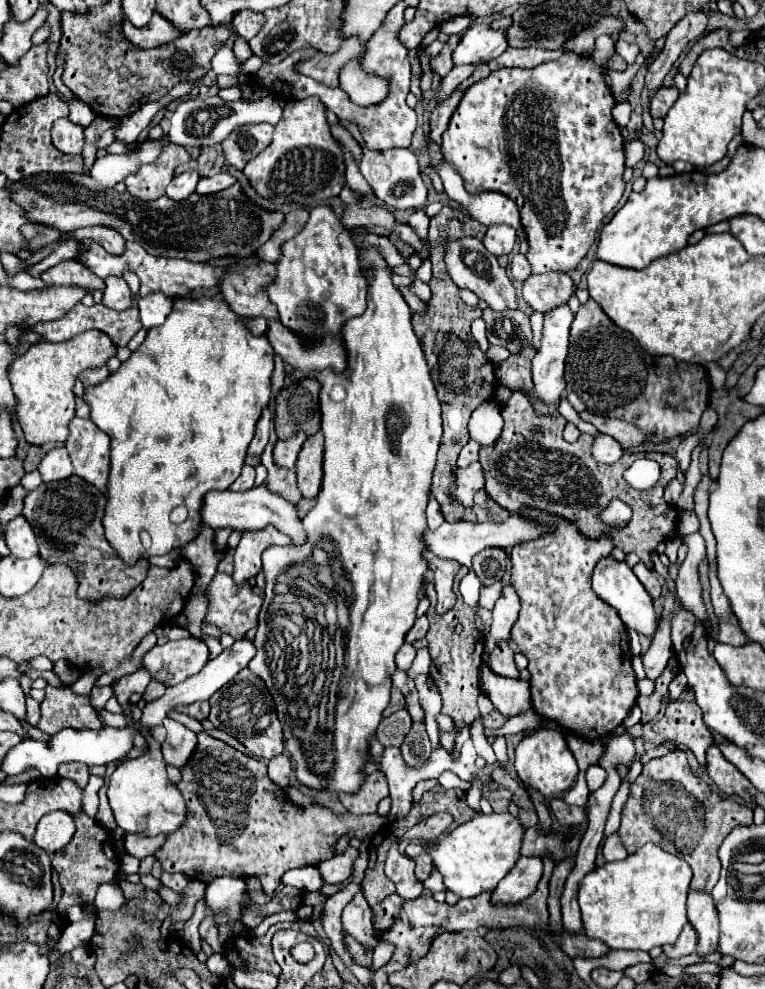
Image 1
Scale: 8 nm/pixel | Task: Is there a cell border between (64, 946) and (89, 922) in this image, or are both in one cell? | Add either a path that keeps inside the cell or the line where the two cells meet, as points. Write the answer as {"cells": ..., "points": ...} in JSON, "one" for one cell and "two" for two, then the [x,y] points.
{"cells":"one","points":[[74,931]]}

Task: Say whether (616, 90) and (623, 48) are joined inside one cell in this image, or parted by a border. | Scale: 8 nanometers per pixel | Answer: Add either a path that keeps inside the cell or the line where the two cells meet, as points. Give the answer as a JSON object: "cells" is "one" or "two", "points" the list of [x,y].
{"cells":"two","points":[[628,67],[631,67],[632,63],[634,63],[634,61],[637,61],[637,56],[639,55],[640,51]]}

